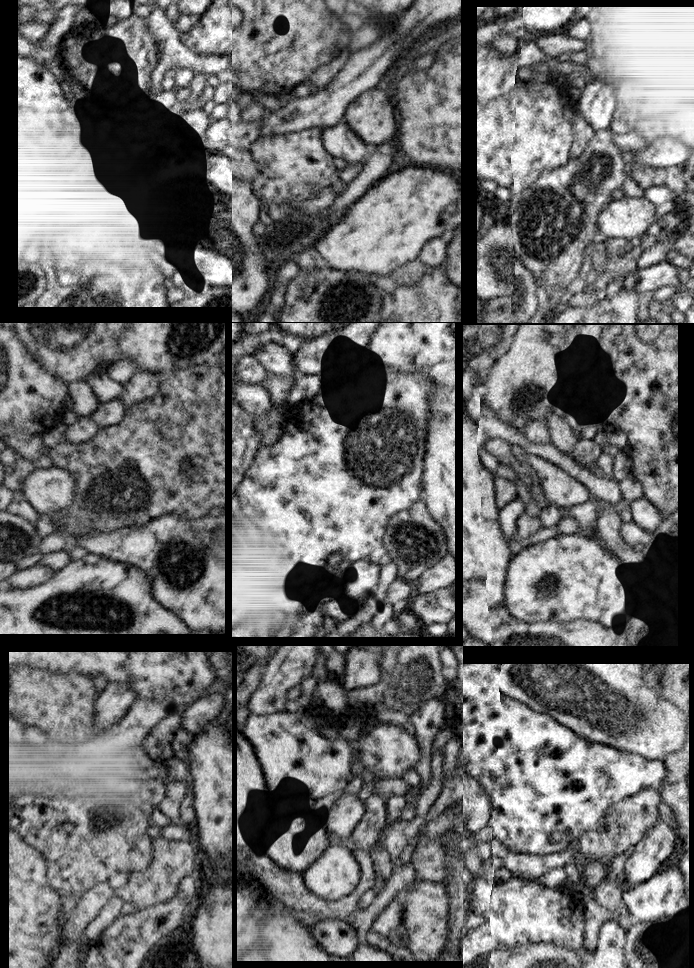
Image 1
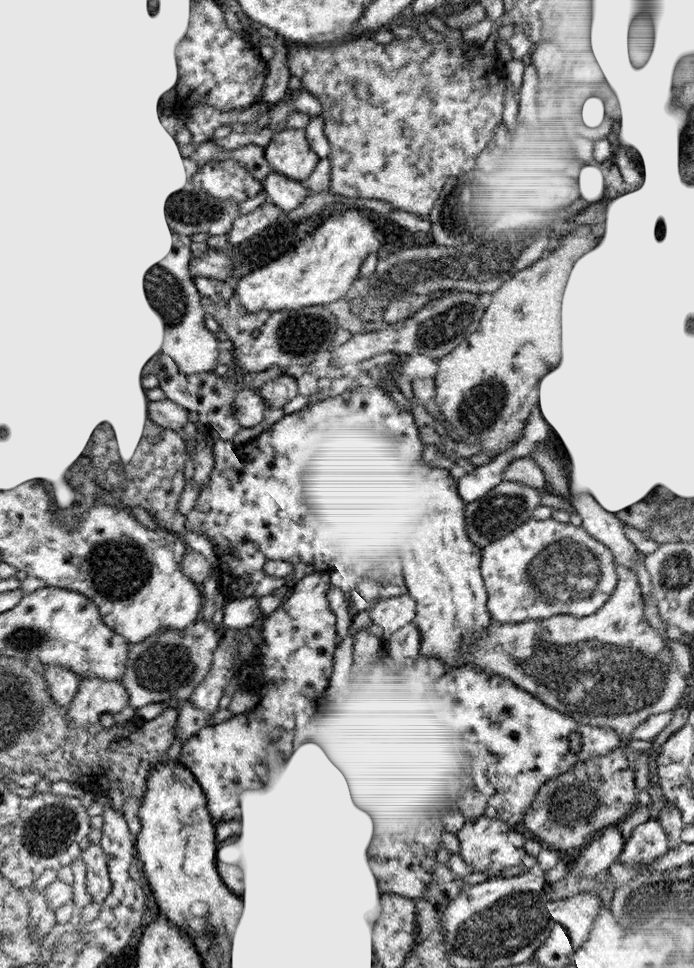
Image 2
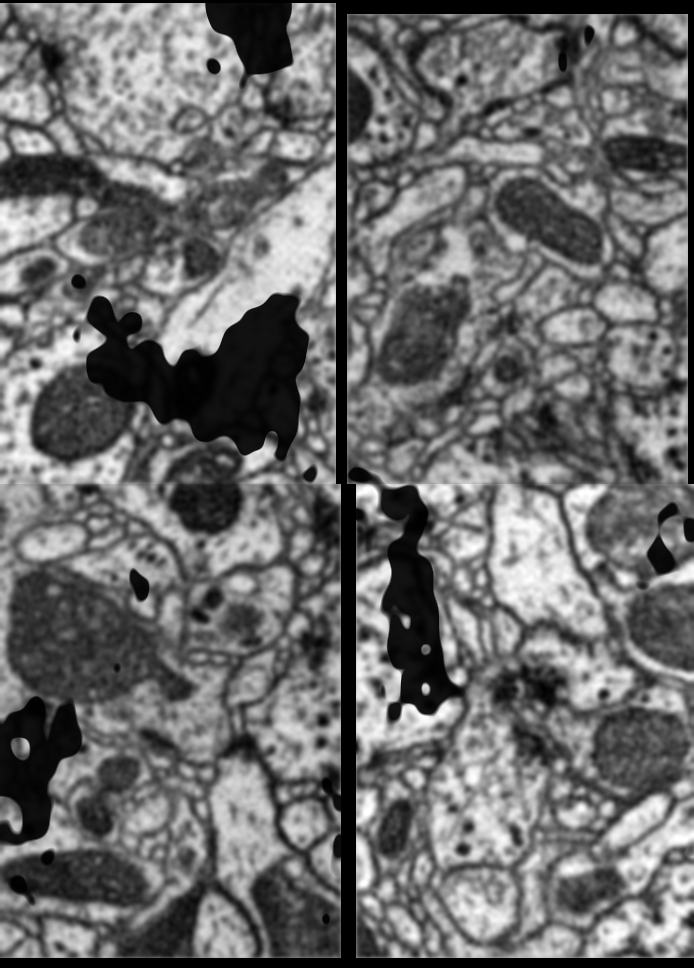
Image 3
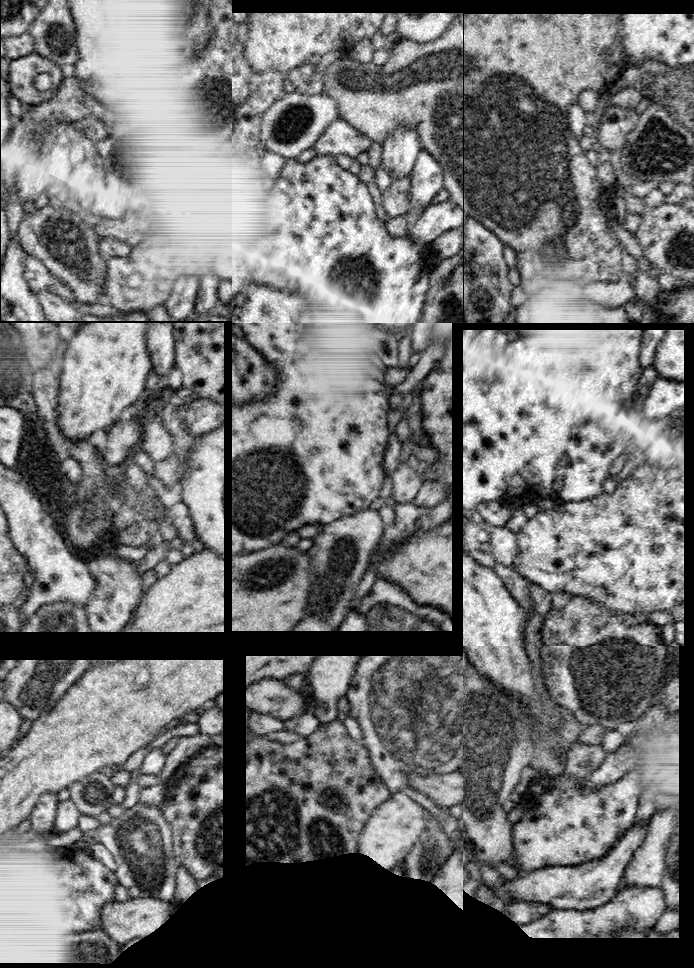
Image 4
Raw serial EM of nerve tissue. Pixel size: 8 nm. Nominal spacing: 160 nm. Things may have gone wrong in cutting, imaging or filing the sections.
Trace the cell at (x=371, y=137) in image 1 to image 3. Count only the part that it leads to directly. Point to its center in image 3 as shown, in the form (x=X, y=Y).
(x=22, y=100)

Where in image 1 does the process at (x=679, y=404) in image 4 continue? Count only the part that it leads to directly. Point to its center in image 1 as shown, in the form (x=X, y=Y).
(x=345, y=813)

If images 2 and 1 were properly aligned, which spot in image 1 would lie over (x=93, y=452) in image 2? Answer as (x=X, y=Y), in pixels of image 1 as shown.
(x=154, y=426)

